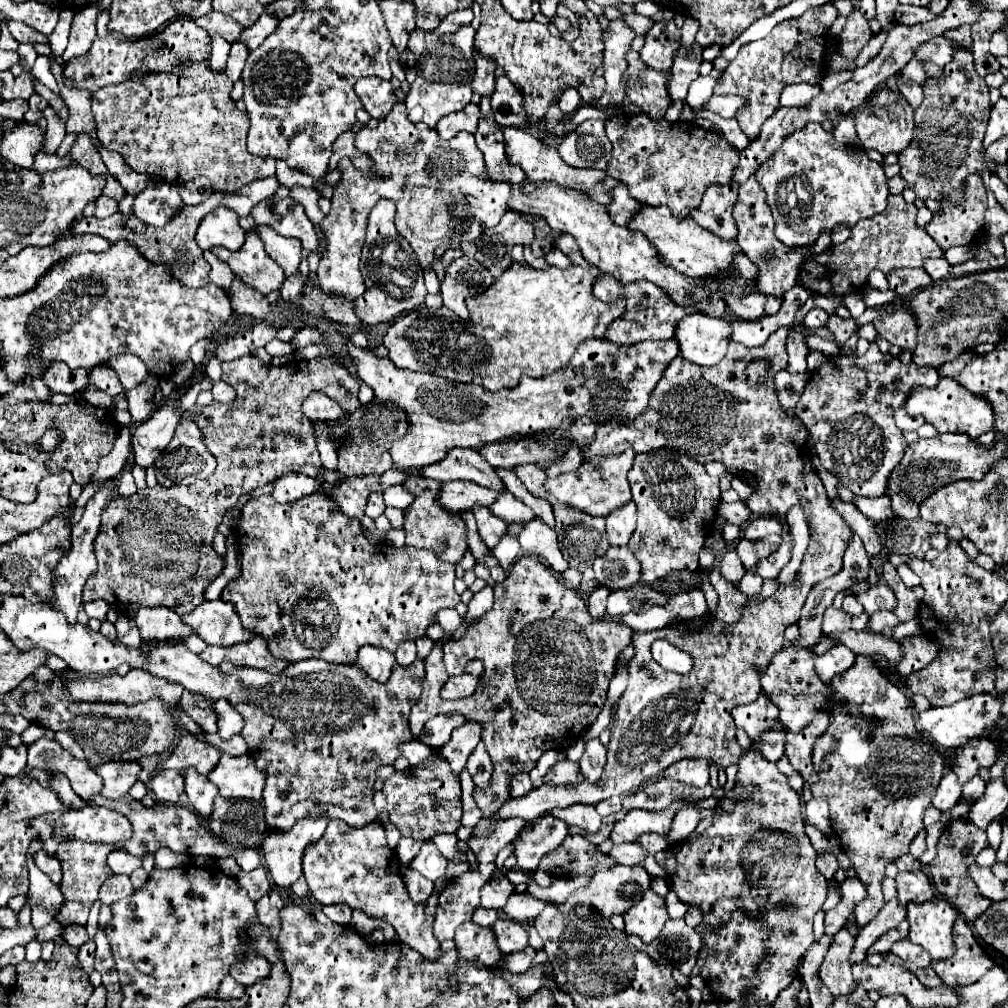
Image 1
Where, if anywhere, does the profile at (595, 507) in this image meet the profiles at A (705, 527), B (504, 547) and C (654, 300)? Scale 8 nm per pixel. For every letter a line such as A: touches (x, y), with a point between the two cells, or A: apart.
A: touches (628, 479)
B: apart
C: apart

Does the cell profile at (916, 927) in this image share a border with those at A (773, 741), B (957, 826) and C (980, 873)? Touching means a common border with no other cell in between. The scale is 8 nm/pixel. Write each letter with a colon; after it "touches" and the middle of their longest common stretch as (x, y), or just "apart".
A: apart
B: touches (949, 903)
C: apart

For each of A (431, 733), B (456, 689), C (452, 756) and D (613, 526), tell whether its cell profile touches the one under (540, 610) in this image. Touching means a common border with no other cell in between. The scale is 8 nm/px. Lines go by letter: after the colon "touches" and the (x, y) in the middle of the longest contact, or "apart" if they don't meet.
A: touches (463, 715)
B: touches (474, 691)
C: touches (480, 724)
D: apart

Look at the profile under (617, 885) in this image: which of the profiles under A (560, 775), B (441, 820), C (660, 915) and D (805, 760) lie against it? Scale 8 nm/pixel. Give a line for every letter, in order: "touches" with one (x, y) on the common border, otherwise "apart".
A: apart
B: apart
C: touches (638, 901)
D: apart

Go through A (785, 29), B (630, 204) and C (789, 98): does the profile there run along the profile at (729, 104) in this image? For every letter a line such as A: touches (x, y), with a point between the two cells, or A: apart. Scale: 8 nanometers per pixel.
A: touches (735, 95)
B: apart
C: apart

